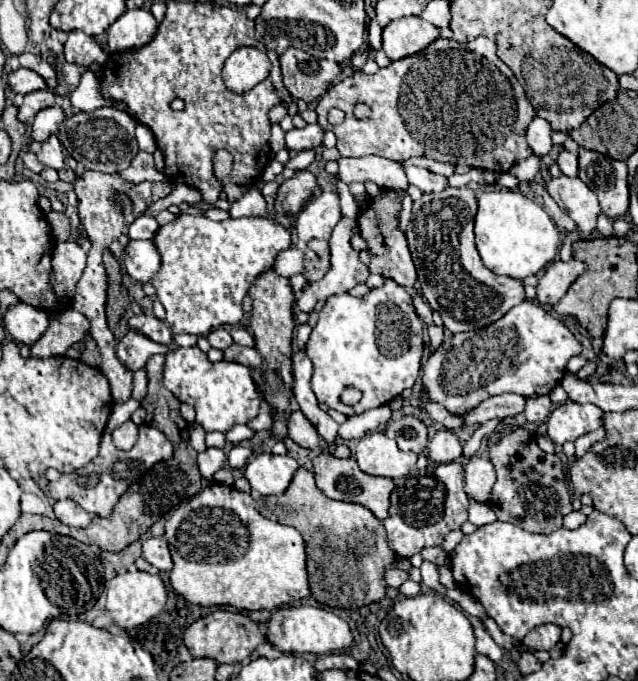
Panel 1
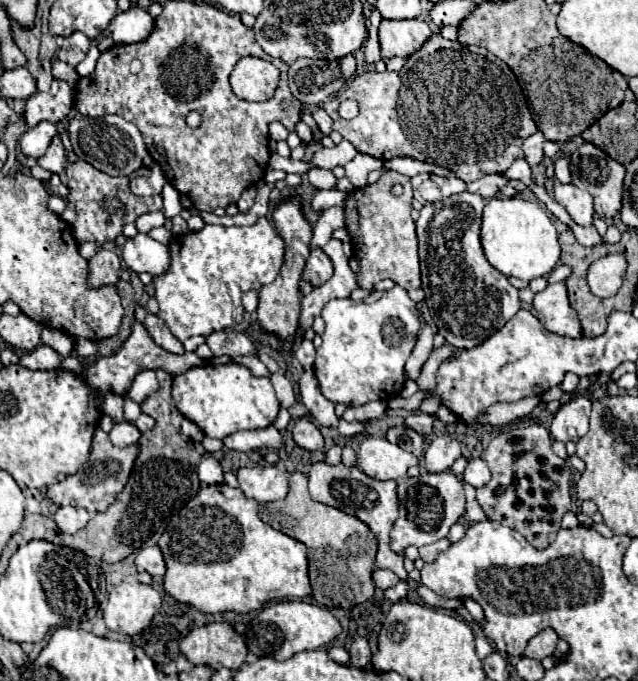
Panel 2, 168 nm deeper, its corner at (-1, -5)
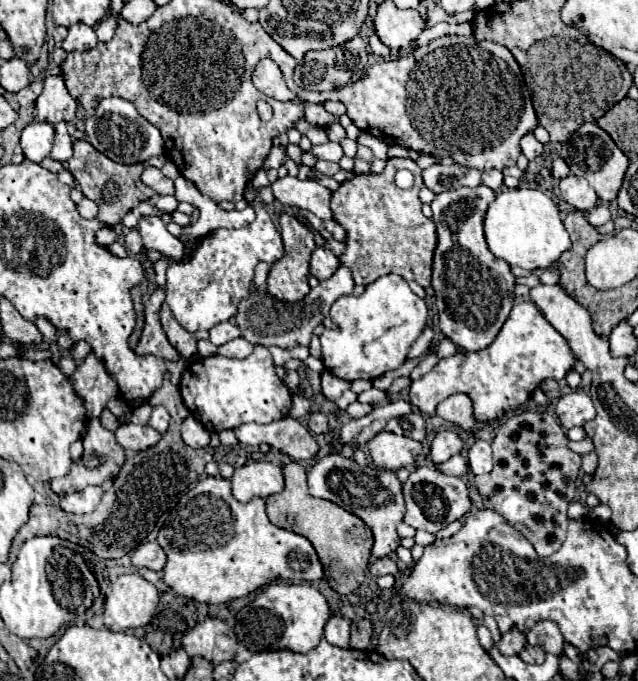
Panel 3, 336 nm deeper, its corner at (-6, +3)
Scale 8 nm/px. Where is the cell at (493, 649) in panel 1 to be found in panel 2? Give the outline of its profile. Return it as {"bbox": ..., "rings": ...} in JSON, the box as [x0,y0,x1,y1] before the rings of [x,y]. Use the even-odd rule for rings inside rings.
{"bbox":[475,635,493,659],"rings":[[[477,635],[475,643],[477,643],[477,655],[479,655],[479,659],[485,659],[489,653],[493,653],[493,647],[491,647],[491,643],[489,643],[489,639],[485,635]]]}

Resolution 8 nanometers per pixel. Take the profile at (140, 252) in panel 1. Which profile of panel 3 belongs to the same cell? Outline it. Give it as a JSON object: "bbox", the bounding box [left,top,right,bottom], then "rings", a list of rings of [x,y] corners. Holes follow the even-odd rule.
{"bbox":[138,217,184,259],"rings":[[[142,217],[138,223],[138,231],[142,235],[144,249],[156,249],[164,257],[180,259],[184,255],[184,245],[180,239],[176,239],[168,229],[166,223],[160,217]]]}

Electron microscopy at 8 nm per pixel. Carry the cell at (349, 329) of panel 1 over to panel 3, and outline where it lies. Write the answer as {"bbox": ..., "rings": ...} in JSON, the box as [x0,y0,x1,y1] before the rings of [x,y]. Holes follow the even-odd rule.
{"bbox":[320,275,428,381],"rings":[[[384,275],[370,283],[362,295],[344,295],[330,309],[338,329],[326,329],[320,335],[324,367],[346,381],[374,381],[386,371],[400,367],[406,361],[410,345],[420,337],[428,321],[424,299],[412,293],[400,275]]]}

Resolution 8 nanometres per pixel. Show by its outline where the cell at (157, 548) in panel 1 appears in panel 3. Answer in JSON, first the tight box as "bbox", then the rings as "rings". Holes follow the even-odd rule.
{"bbox":[132,541,166,571],"rings":[[[156,541],[154,543],[144,543],[134,551],[132,565],[138,567],[138,569],[146,567],[146,569],[152,569],[152,571],[162,571],[164,565],[166,565],[166,555]]]}

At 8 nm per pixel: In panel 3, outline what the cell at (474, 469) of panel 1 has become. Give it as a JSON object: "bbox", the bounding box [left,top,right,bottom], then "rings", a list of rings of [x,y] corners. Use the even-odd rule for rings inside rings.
{"bbox":[468,439,492,475],"rings":[[[478,439],[468,453],[468,467],[474,475],[482,475],[492,471],[492,449],[488,441]]]}

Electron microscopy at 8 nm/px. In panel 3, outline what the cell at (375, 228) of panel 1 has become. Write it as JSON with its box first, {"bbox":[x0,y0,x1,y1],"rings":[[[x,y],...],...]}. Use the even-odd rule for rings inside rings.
{"bbox":[330,159,438,289],"rings":[[[388,159],[382,173],[354,175],[332,193],[330,209],[334,213],[334,221],[346,231],[346,251],[340,255],[340,261],[352,271],[356,285],[370,285],[382,275],[396,273],[406,281],[416,281],[424,289],[430,287],[432,257],[438,235],[434,221],[424,217],[420,209],[422,203],[418,199],[418,193],[422,187],[422,169],[412,159]],[[400,169],[410,169],[414,173],[414,187],[396,187],[394,175]]]}

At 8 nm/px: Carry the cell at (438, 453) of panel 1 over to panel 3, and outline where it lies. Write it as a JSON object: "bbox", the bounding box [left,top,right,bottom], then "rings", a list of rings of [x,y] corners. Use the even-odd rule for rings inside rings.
{"bbox":[430,431,462,465],"rings":[[[454,431],[438,433],[430,445],[430,455],[436,465],[448,461],[452,455],[456,455],[460,451],[462,451],[462,439]]]}

